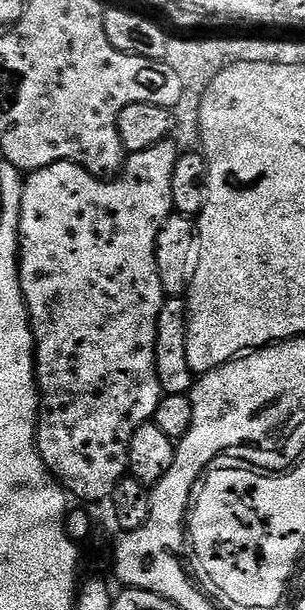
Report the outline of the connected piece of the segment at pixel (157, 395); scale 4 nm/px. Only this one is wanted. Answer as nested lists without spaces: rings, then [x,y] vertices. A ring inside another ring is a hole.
[[[166,140],[147,148],[147,152],[130,154],[126,157],[120,174],[112,180],[102,180],[74,162],[56,162],[47,168],[32,171],[25,178],[23,188],[23,208],[19,220],[21,233],[21,291],[25,297],[25,306],[29,310],[29,323],[33,329],[35,347],[35,365],[37,368],[37,393],[39,395],[39,417],[37,420],[37,450],[45,461],[45,467],[54,478],[65,487],[74,499],[82,498],[85,502],[101,502],[112,499],[115,488],[126,477],[129,469],[129,449],[131,436],[135,428],[144,422],[151,422],[163,397],[157,365],[155,364],[155,336],[159,312],[167,297],[163,284],[159,280],[157,267],[157,237],[165,226],[165,221],[174,213],[171,200],[171,172],[179,157],[176,141]]]

